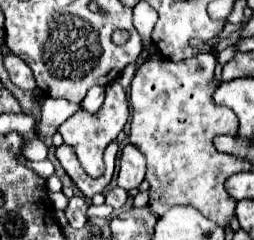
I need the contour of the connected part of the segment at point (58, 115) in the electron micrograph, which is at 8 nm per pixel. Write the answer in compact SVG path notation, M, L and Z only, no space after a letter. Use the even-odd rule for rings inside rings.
M46 98L46 106L42 106L42 124L40 132L52 136L56 132L56 126L60 126L66 118L76 114L82 106L72 104L62 98Z

